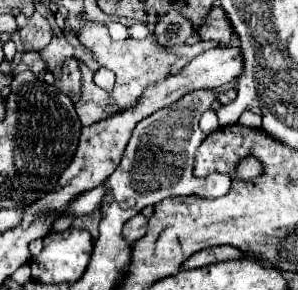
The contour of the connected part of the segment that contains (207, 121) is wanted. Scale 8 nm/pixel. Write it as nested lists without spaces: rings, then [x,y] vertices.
[[[209,109],[209,111],[205,111],[205,113],[201,115],[199,127],[201,127],[201,131],[203,131],[205,135],[213,133],[213,129],[217,129],[217,127],[219,127],[219,123],[217,123],[217,115],[215,115],[211,109]]]

